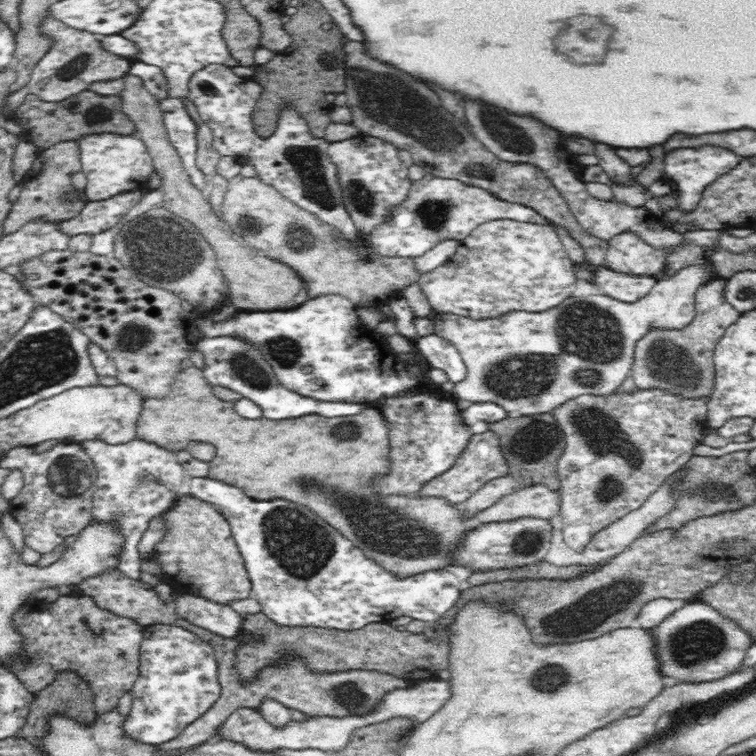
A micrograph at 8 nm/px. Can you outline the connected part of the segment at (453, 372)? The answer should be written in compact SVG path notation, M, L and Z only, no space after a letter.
M438 334L432 336L418 336L416 348L426 358L428 368L440 368L448 374L448 380L458 384L468 376L468 368L458 354L458 348L454 344L448 344L448 340L440 338Z

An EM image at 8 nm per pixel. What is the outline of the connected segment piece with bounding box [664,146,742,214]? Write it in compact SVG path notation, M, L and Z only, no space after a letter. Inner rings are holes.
M704 146L704 148L676 148L664 156L664 180L672 186L674 196L678 200L678 210L682 214L690 214L692 210L698 208L700 198L704 194L704 188L712 182L716 182L720 176L728 174L736 164L742 162L742 156L726 150L726 148L714 148L714 146Z

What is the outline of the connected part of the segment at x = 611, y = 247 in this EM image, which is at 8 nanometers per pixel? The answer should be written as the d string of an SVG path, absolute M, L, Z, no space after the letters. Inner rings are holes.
M624 232L608 242L608 268L618 274L656 278L664 264L668 250L656 250L634 232Z

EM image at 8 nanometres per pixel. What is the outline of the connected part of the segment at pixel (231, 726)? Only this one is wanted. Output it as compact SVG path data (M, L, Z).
M414 680L412 686L402 688L402 690L392 690L392 694L388 694L386 698L382 698L382 702L368 714L362 716L344 716L344 718L332 718L332 716L312 716L308 722L288 722L288 726L284 728L276 728L270 722L266 722L266 718L258 712L258 708L238 708L238 712L230 714L226 718L226 722L222 724L222 736L224 738L232 738L232 742L244 744L246 748L250 748L252 752L274 752L276 748L288 748L288 750L324 750L324 752L338 752L342 750L352 734L358 728L366 728L366 726L374 726L374 724L382 724L386 720L394 720L394 718L408 718L412 720L412 728L420 726L422 722L426 722L428 718L432 718L446 702L450 702L452 698L452 686L446 680Z

